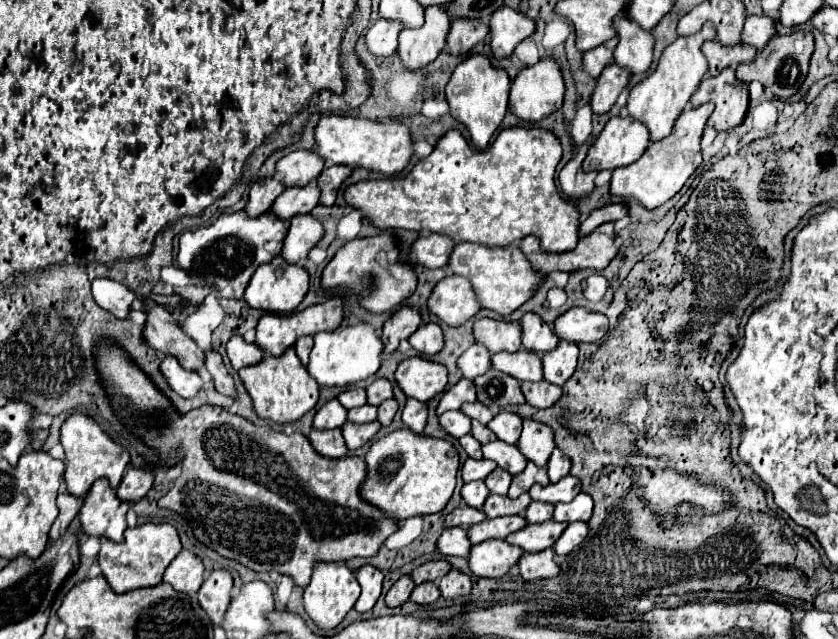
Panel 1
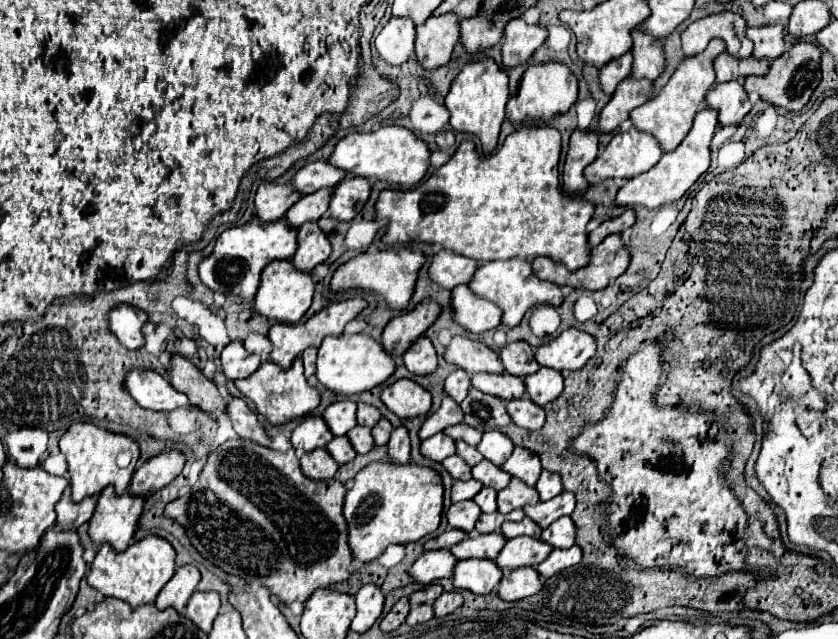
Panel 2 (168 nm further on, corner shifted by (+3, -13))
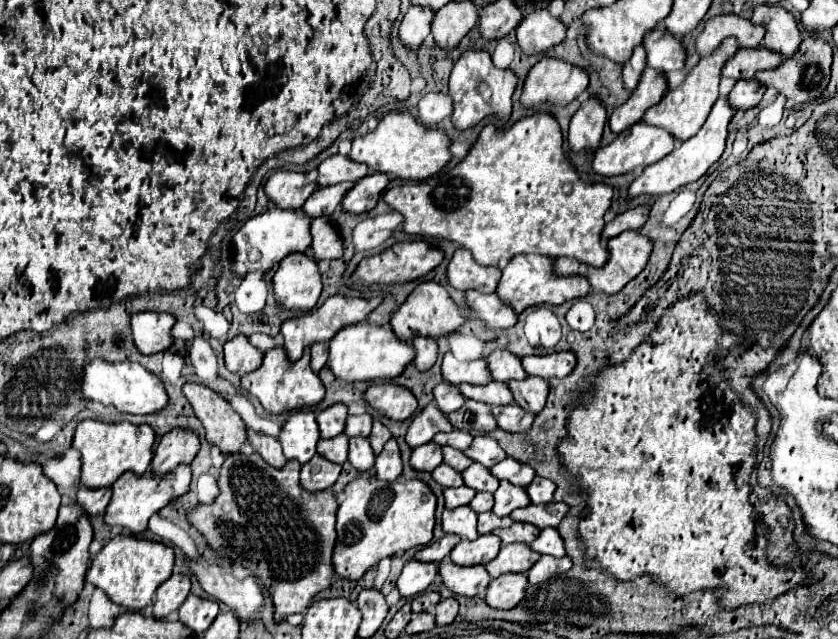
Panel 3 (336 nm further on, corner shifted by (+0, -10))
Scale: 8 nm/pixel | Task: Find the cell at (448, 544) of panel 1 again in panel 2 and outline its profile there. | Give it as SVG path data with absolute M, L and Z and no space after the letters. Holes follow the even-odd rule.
M425 551L409 569L409 575L413 583L419 583L423 587L431 585L437 579L451 577L455 561L451 551Z

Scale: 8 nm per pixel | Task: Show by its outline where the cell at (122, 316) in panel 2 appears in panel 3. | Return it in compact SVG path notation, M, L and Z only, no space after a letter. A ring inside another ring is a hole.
M138 312L130 318L132 338L142 354L156 354L168 350L172 344L172 326L174 316L164 312Z

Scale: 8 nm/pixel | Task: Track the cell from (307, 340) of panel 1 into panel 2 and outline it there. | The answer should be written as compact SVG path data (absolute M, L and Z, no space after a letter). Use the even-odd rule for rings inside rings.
M309 347L303 351L303 363L305 363L305 377L311 377L315 373L315 359L317 359L317 349Z

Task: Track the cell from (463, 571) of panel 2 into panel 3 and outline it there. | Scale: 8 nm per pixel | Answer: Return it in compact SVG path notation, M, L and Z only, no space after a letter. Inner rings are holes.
M442 560L438 570L446 588L460 596L482 596L492 580L482 564L458 566L452 560Z

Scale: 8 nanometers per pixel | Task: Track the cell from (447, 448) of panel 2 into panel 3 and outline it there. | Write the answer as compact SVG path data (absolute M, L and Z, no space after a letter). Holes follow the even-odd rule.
M428 442L428 444L422 444L420 448L412 450L410 464L416 470L432 472L440 462L442 462L442 446L436 444L436 442Z

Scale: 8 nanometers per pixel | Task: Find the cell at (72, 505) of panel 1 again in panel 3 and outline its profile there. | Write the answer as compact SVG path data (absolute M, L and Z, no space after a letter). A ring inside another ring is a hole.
M84 486L78 488L76 492L76 506L80 506L88 516L104 514L108 502L110 502L112 490L110 488L100 488L100 490L88 490Z

